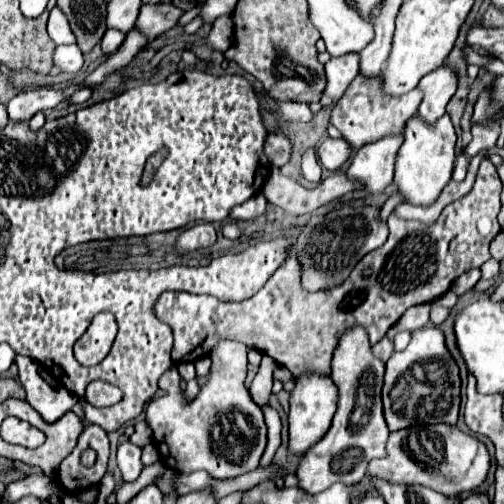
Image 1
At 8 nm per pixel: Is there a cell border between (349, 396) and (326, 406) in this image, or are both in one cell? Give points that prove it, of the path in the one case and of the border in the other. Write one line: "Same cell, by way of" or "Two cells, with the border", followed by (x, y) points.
Two cells, with the border (301, 455), (304, 455), (318, 440), (321, 440), (332, 425), (332, 420), (337, 410), (339, 390), (331, 379), (331, 375)

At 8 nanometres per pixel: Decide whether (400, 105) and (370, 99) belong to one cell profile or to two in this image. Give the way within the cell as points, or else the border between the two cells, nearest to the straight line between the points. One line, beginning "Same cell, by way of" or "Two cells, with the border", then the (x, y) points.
Same cell, by way of (385, 101)

